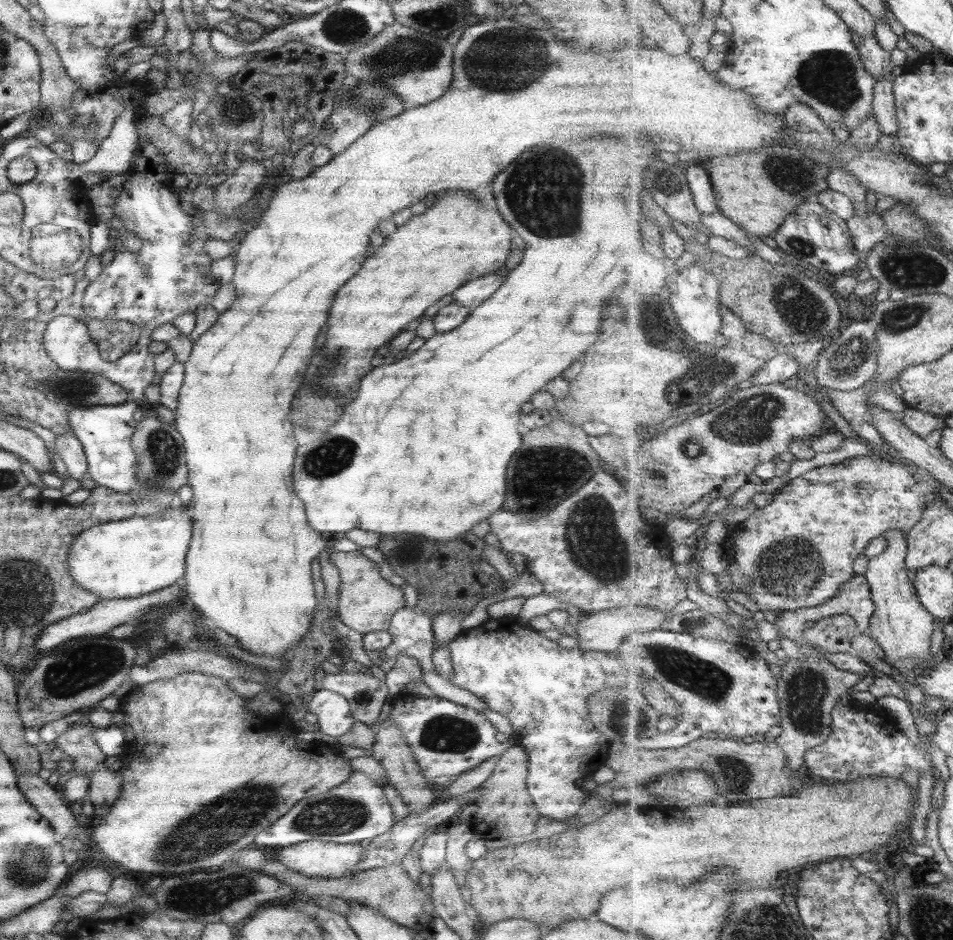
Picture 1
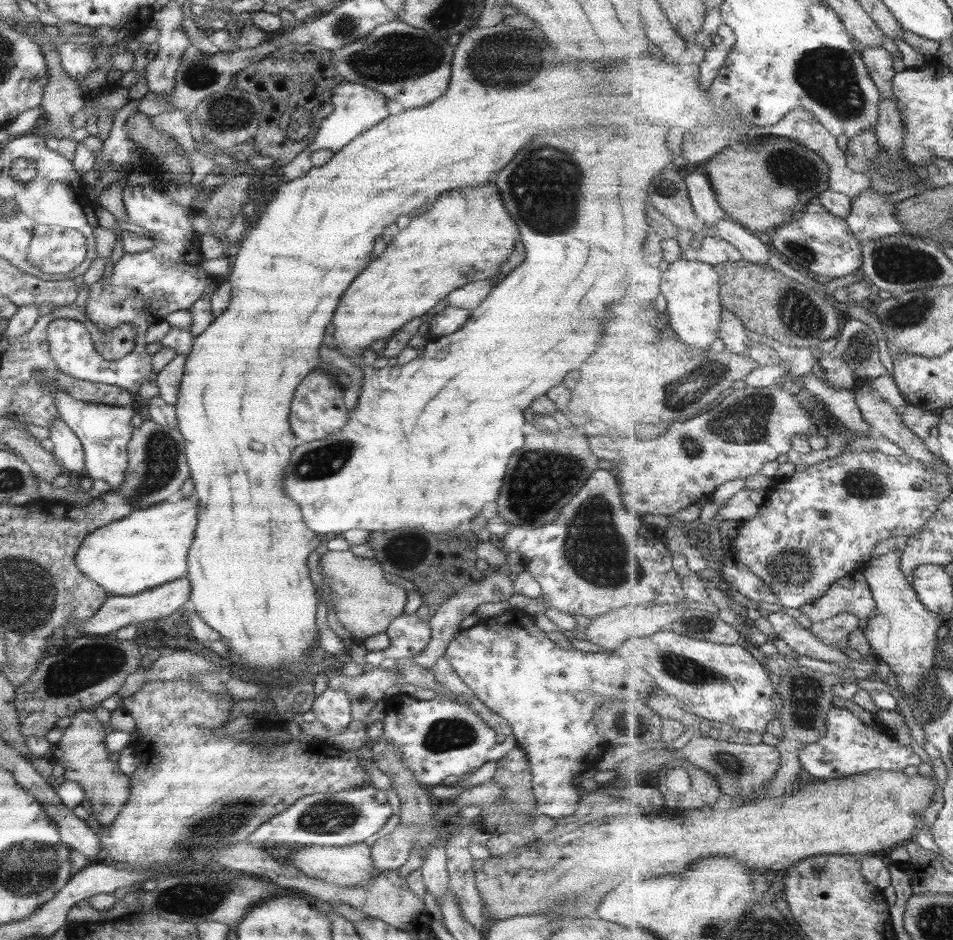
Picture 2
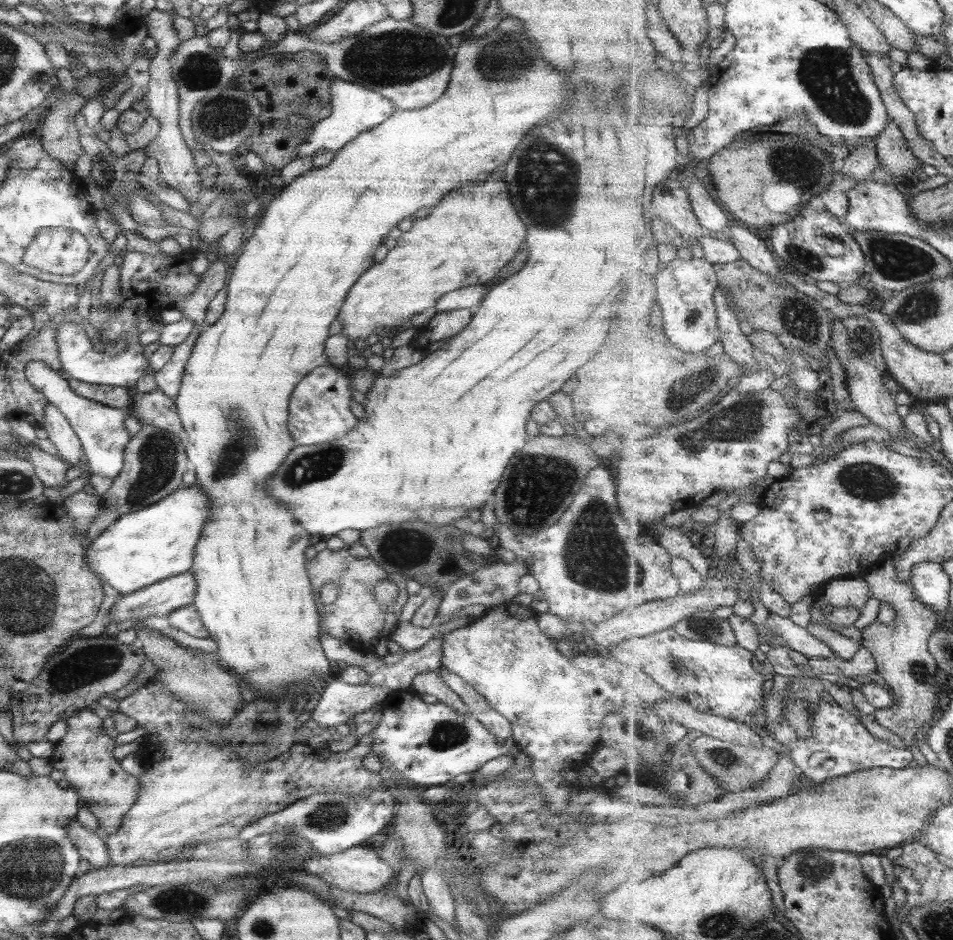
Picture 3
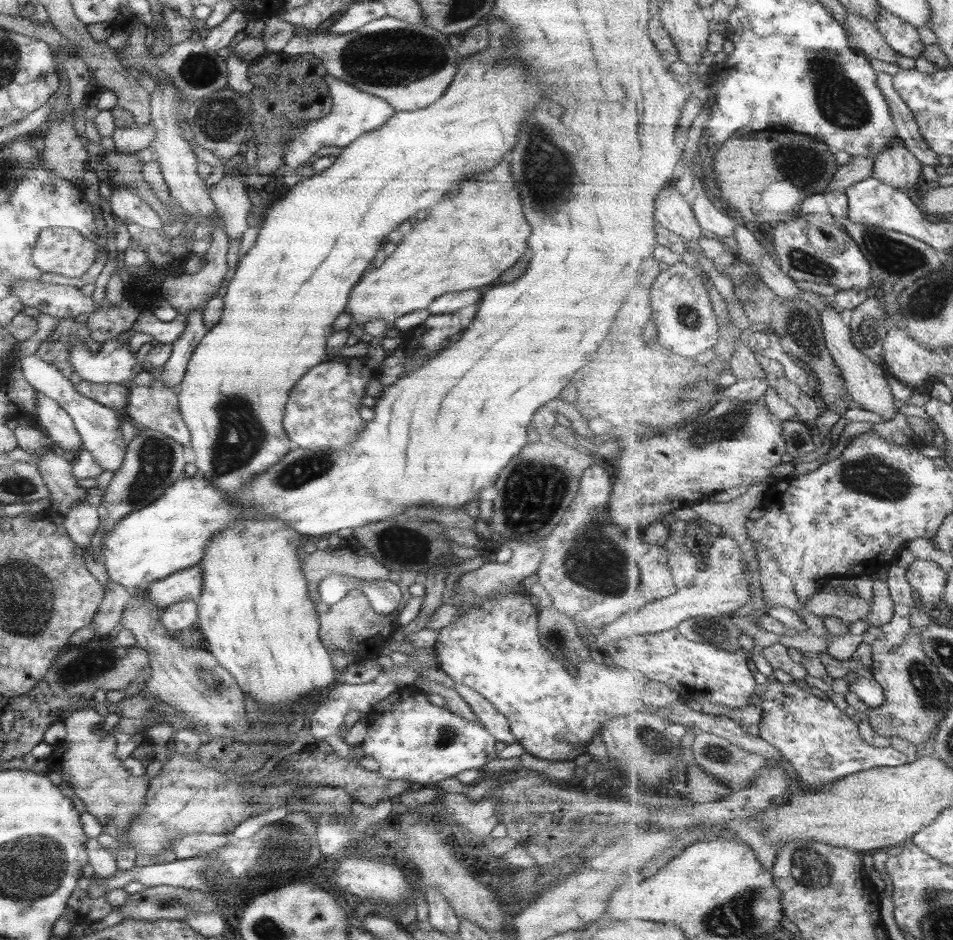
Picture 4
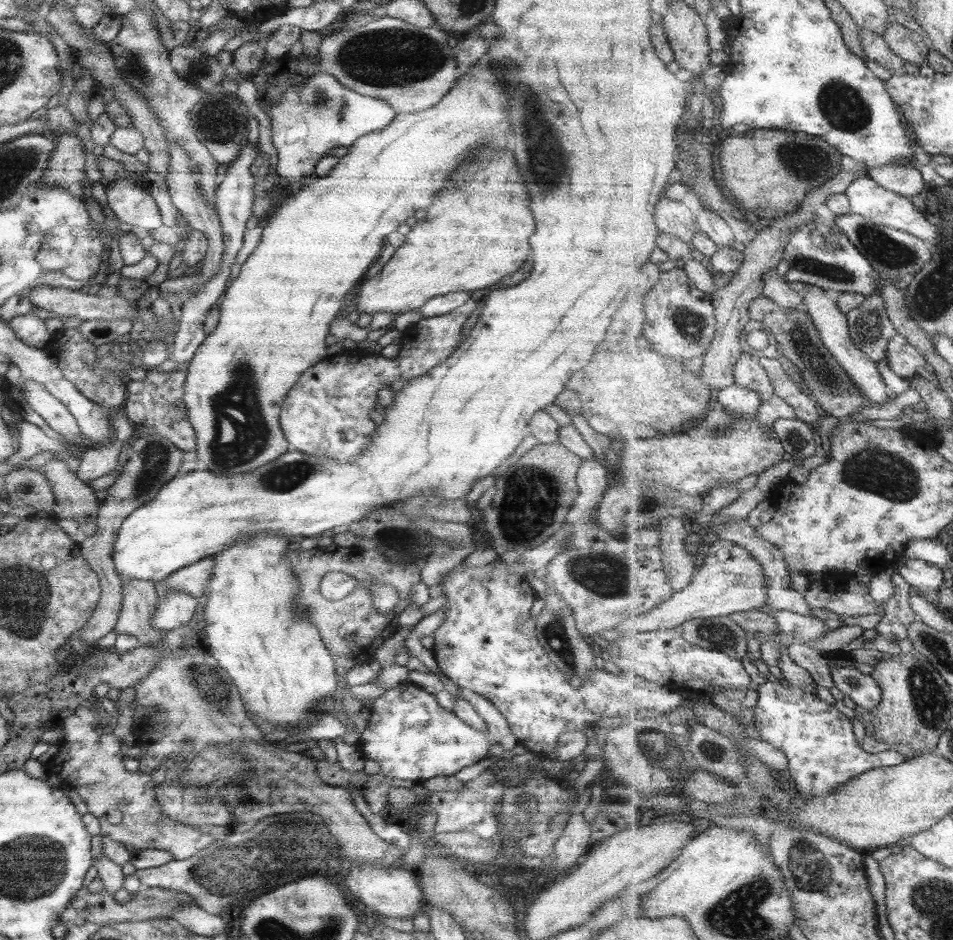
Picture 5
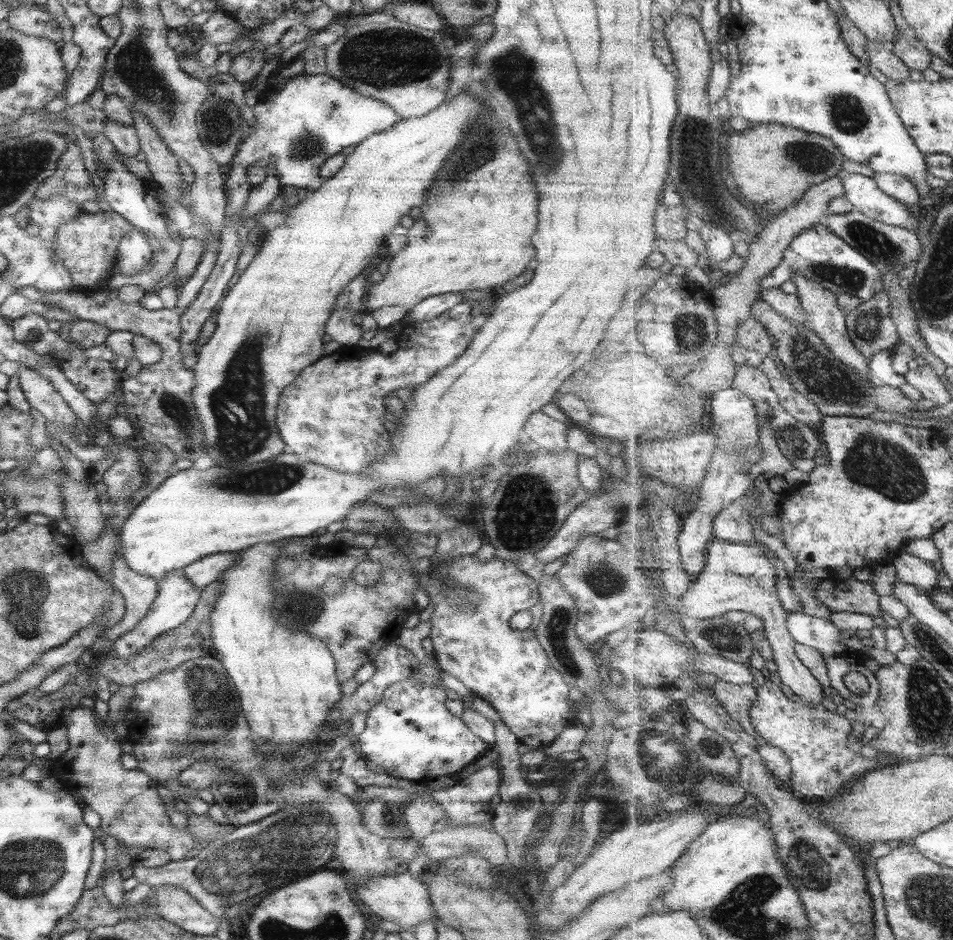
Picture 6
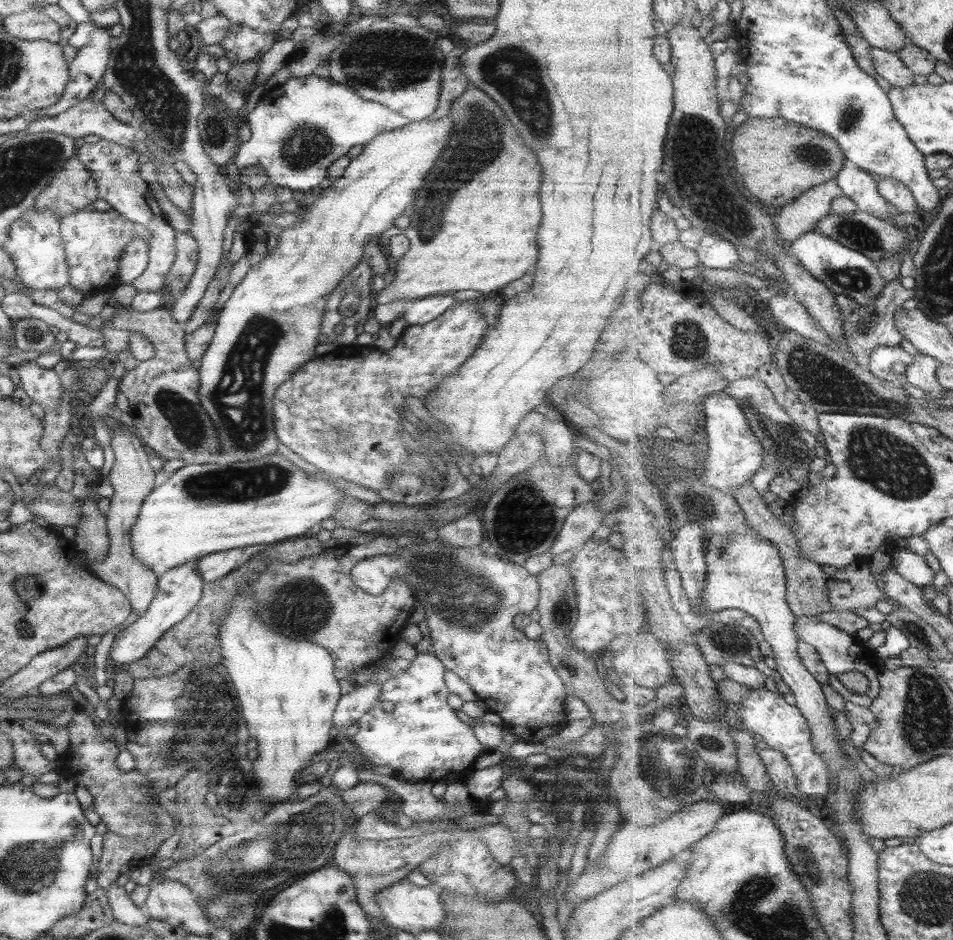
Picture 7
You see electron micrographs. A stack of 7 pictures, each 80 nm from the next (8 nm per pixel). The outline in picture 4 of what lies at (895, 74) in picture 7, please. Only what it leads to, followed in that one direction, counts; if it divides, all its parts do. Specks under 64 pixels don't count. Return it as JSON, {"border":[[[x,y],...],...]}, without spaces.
{"border":[[[847,10],[847,31],[855,38],[861,54],[870,59],[898,64],[897,52],[887,43],[879,28],[853,11]]]}

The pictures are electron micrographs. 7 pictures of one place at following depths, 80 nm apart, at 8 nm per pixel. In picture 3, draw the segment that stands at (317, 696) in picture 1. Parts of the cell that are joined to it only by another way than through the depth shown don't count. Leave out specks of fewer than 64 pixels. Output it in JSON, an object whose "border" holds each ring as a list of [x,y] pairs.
{"border":[[[332,676],[327,682],[328,685],[321,689],[310,719],[334,734],[342,731],[348,719],[355,714],[380,704],[391,691],[383,685],[348,684],[337,676]]]}

